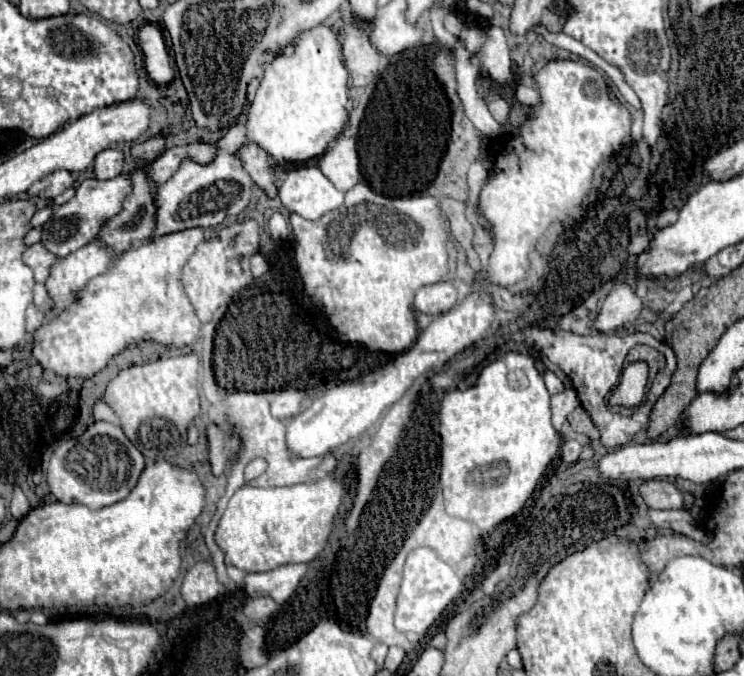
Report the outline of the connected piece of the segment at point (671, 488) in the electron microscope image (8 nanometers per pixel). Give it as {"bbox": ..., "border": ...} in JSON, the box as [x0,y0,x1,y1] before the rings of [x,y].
{"bbox":[640,479,684,509],"border":[[[650,479],[640,485],[640,495],[646,503],[654,503],[654,509],[682,509],[684,507],[684,491],[674,483]]]}

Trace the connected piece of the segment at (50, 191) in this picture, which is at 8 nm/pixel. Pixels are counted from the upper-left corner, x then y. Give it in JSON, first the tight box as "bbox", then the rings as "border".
{"bbox":[28,171,74,199],"border":[[[54,171],[54,173],[50,173],[46,179],[36,181],[36,183],[28,189],[28,197],[40,197],[40,199],[50,197],[50,199],[54,199],[54,197],[58,197],[64,189],[68,189],[68,187],[72,187],[72,185],[74,185],[74,177],[72,177],[70,171]]]}

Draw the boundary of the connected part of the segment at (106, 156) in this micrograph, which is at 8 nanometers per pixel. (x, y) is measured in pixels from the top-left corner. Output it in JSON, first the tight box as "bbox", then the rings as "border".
{"bbox":[94,149,124,179],"border":[[[104,149],[102,153],[98,153],[94,161],[96,179],[114,179],[116,175],[120,175],[122,165],[124,165],[124,155],[118,149]]]}

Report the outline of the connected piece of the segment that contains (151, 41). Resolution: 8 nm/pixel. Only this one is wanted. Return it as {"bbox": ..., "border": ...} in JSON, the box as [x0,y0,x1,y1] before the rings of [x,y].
{"bbox":[136,23,174,87],"border":[[[144,23],[138,29],[136,41],[144,55],[144,69],[148,73],[148,79],[158,87],[170,85],[174,79],[174,71],[170,67],[170,55],[166,51],[160,25]]]}

